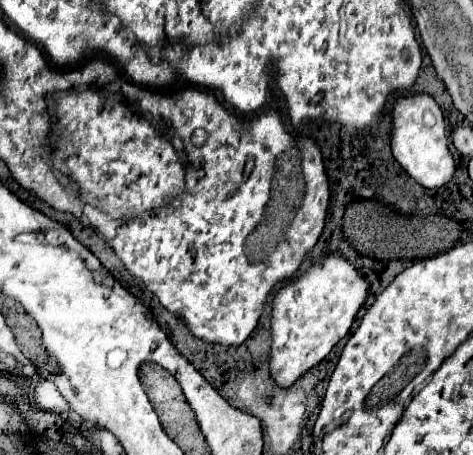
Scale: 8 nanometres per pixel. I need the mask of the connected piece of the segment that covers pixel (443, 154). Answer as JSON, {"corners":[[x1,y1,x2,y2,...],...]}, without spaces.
{"corners":[[428,94,398,98,392,110,392,156,424,188,446,186,456,172,454,156,448,146,446,126,440,106]]}

